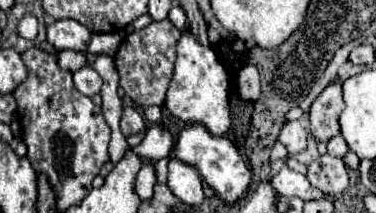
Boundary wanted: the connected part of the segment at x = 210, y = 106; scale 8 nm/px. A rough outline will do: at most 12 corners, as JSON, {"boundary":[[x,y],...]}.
{"boundary":[[186,30],[166,108],[230,128],[230,78],[210,46]]}

